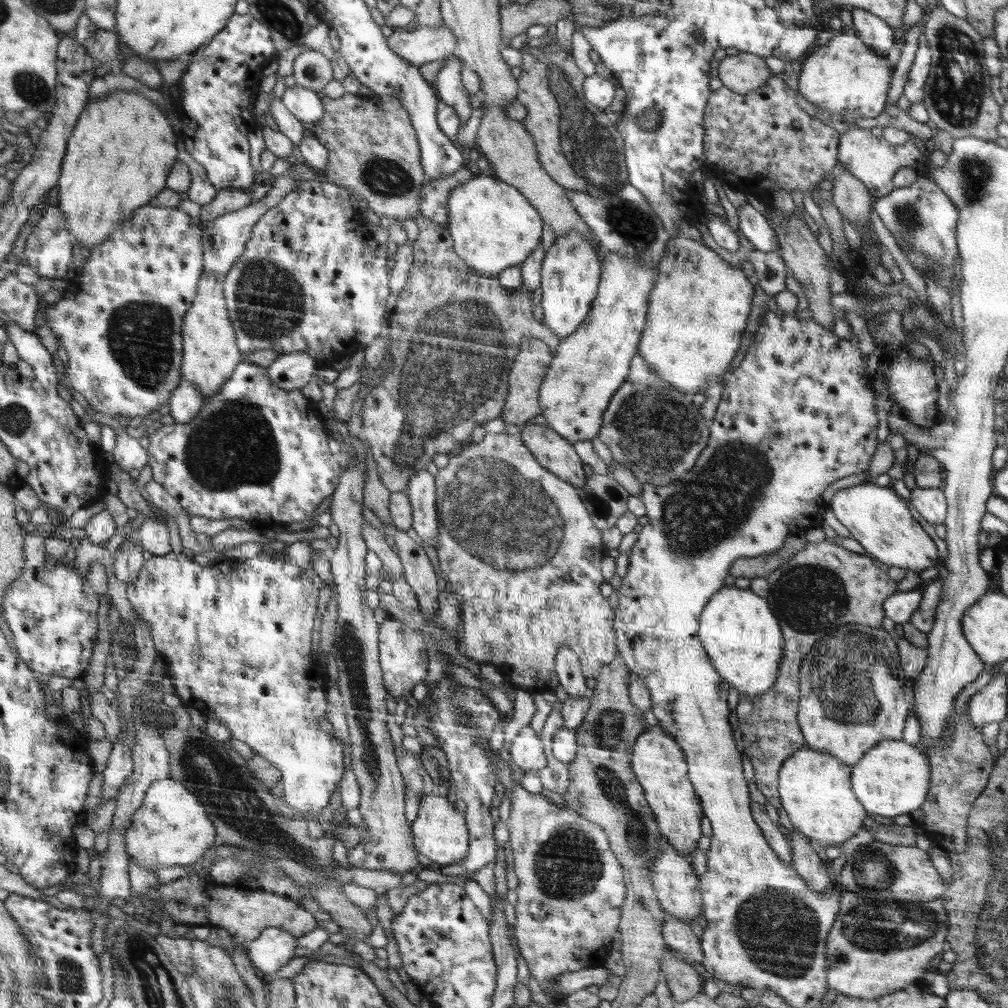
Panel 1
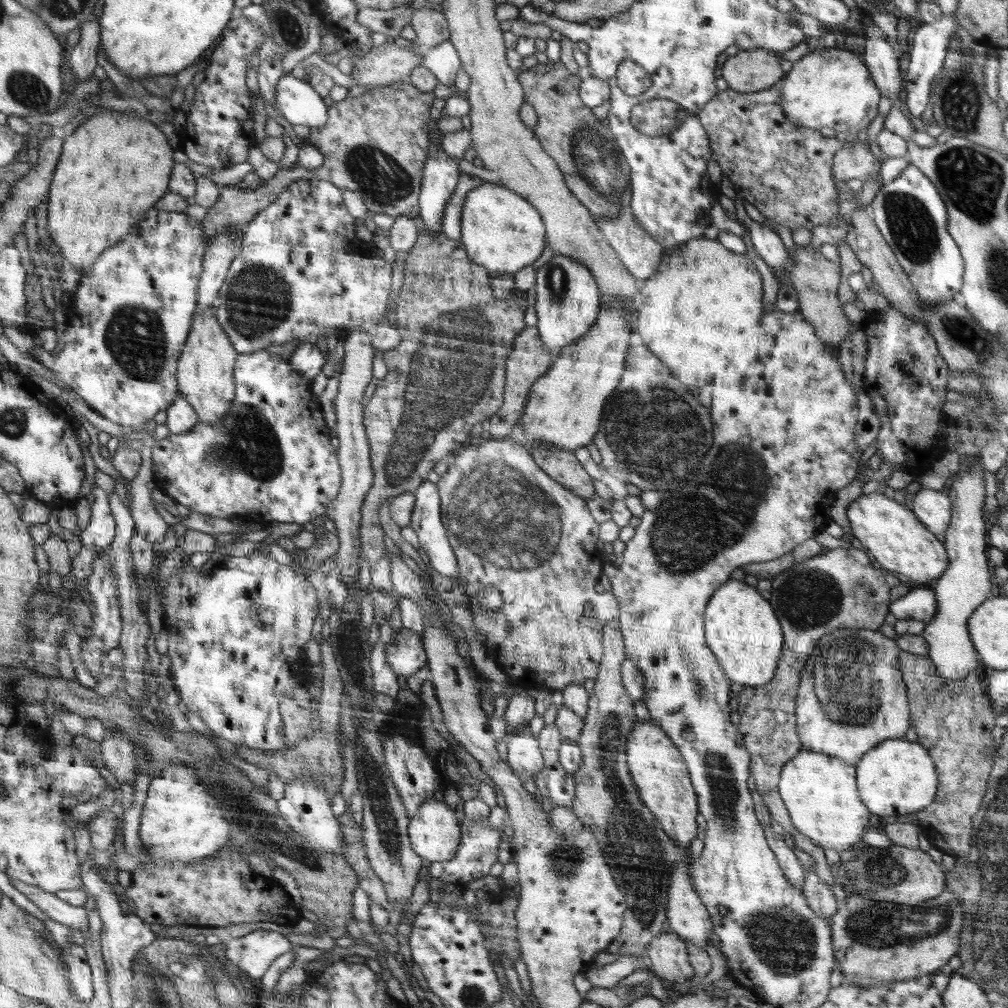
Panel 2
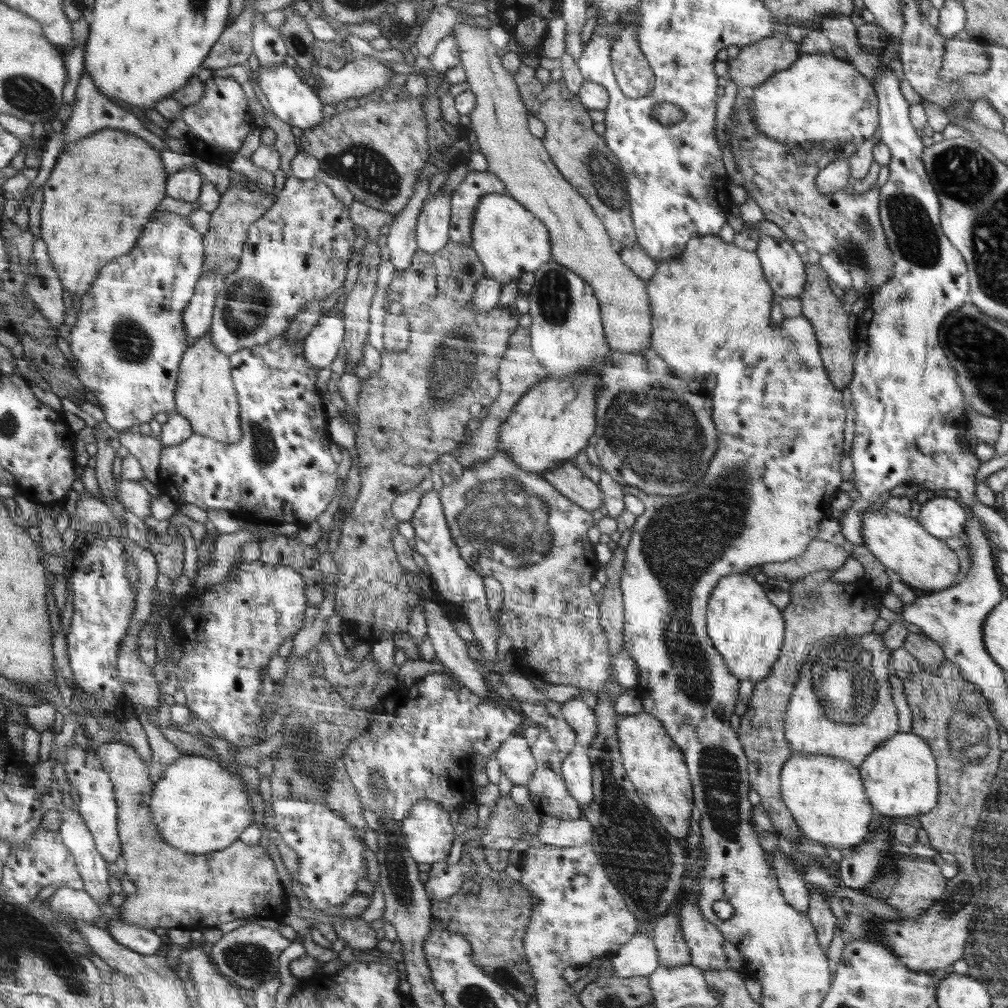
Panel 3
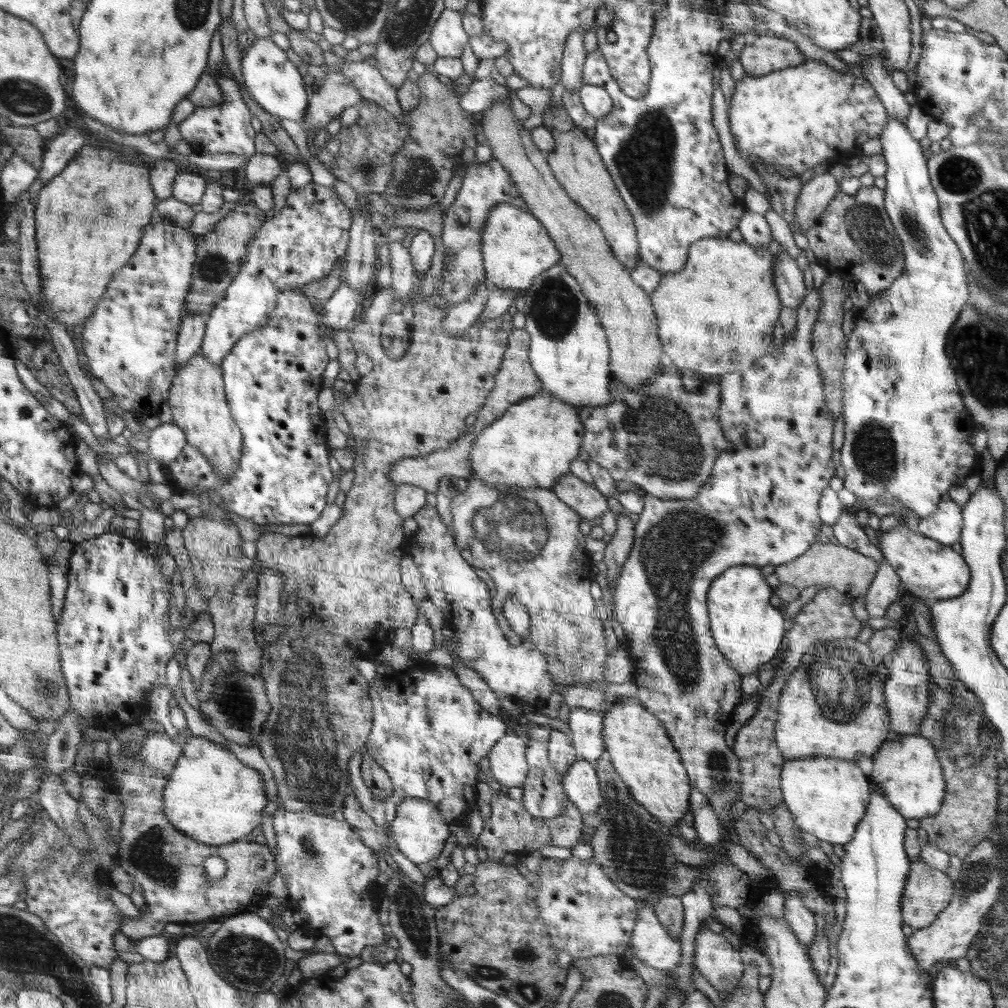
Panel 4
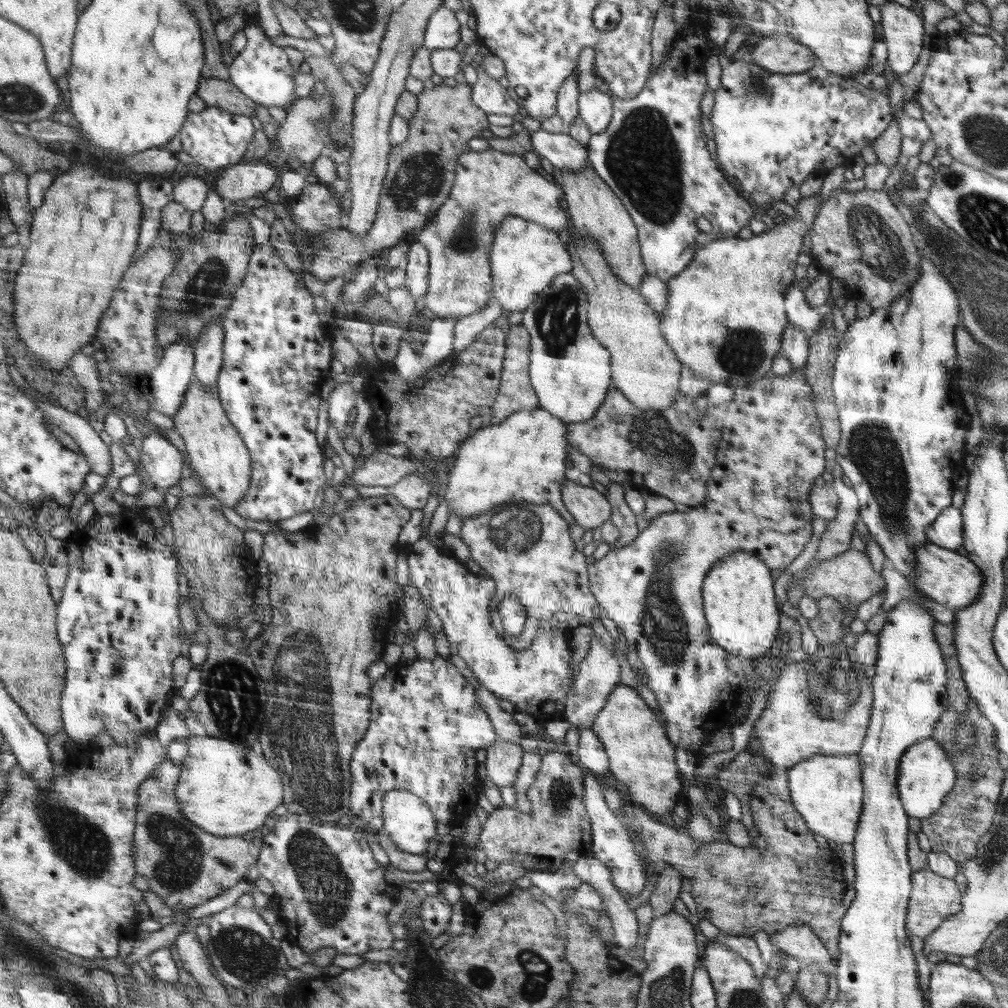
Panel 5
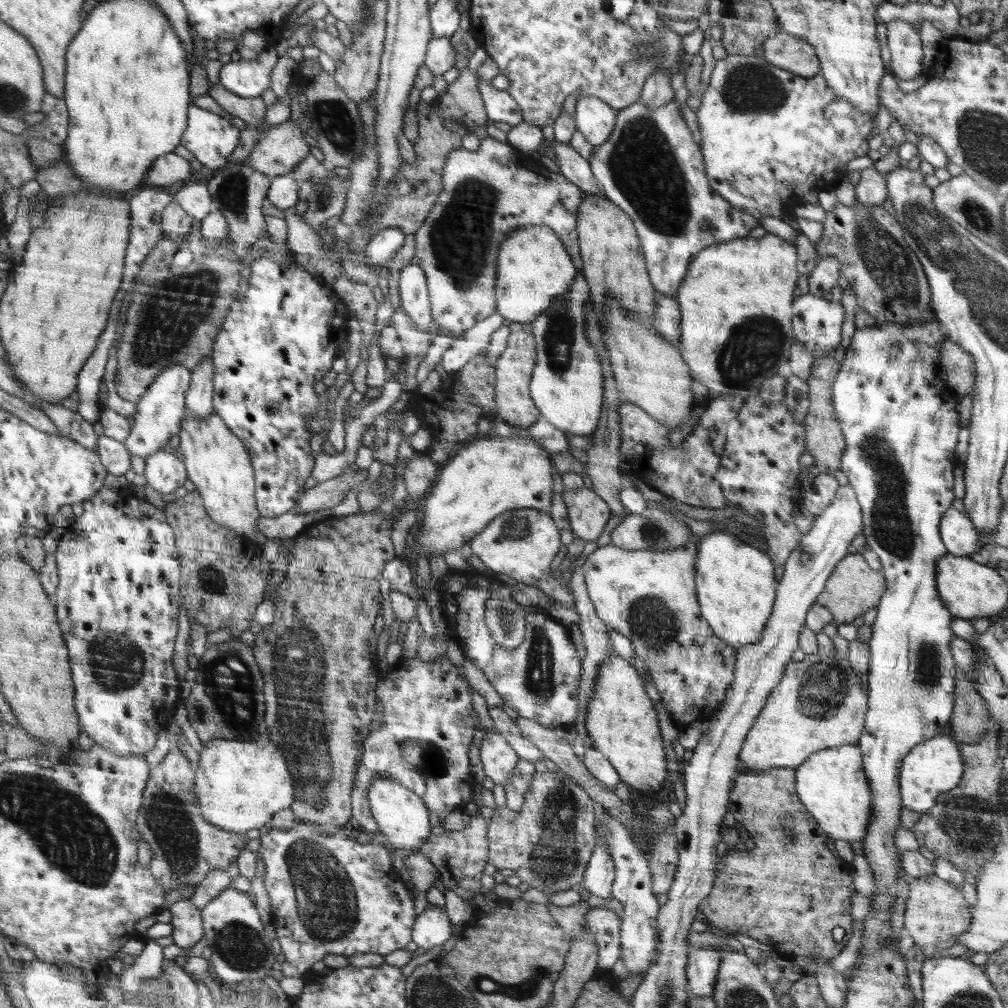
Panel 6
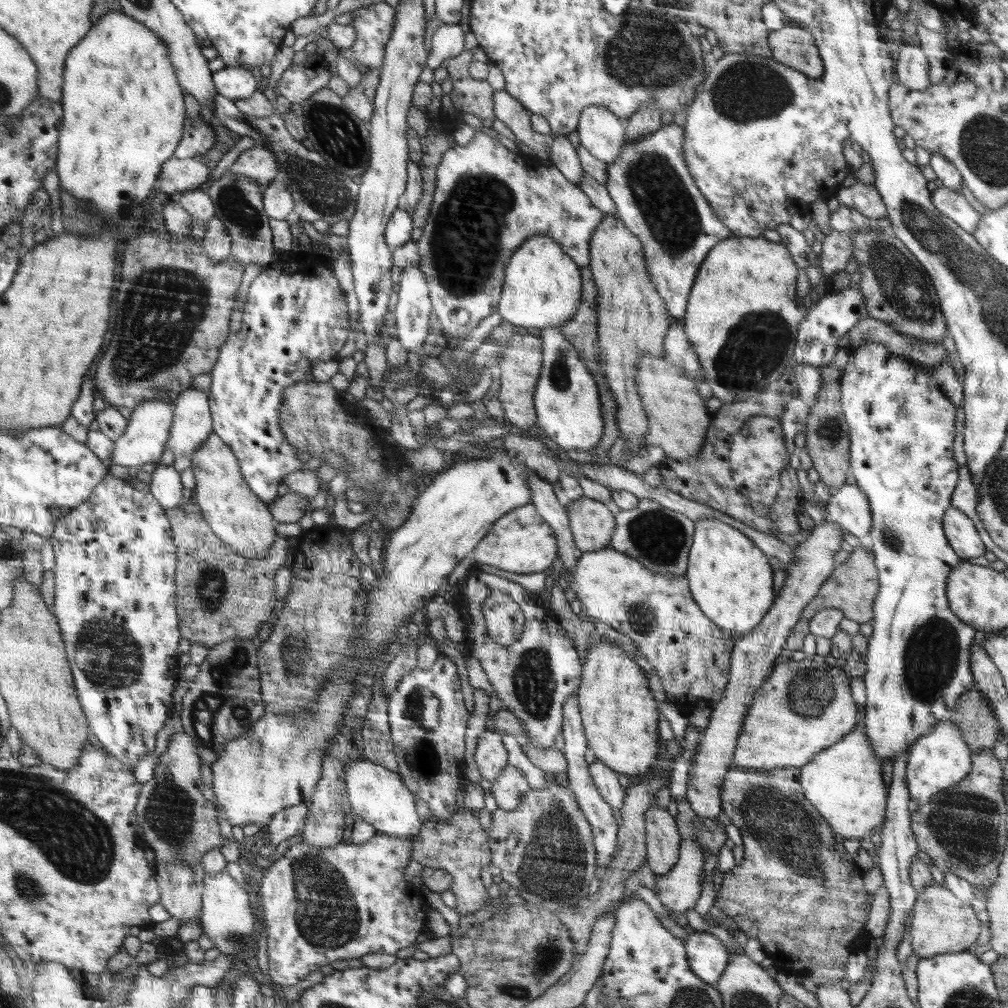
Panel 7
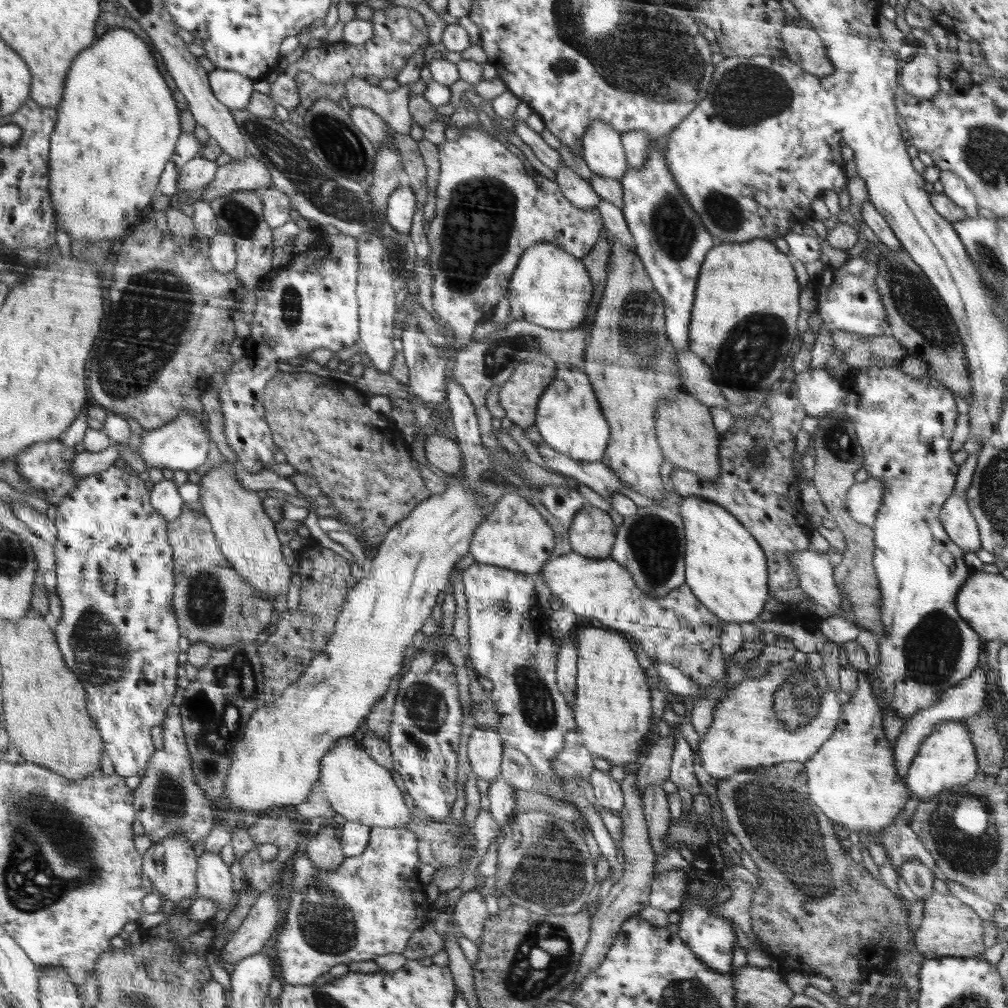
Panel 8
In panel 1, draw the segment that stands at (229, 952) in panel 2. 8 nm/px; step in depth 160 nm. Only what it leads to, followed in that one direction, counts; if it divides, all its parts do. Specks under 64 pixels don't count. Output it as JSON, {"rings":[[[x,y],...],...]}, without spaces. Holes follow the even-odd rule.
{"rings":[[[276,927],[265,929],[261,936],[254,941],[241,940],[239,937],[237,939],[241,941],[242,946],[247,950],[248,958],[258,973],[266,979],[272,977],[272,972],[280,970],[282,966],[286,966],[290,962],[290,958],[295,956],[295,949],[297,949],[298,945],[295,936],[290,936],[288,931]]]}

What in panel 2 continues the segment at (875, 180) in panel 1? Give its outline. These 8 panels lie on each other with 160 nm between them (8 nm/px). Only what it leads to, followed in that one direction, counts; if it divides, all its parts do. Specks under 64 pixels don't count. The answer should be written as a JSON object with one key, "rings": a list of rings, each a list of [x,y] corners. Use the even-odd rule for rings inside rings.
{"rings":[[[855,143],[854,146],[844,146],[833,157],[834,177],[841,181],[858,178],[864,182],[879,180],[879,185],[884,184],[880,179],[880,166],[882,159],[874,157],[874,154],[865,146],[865,143]]]}

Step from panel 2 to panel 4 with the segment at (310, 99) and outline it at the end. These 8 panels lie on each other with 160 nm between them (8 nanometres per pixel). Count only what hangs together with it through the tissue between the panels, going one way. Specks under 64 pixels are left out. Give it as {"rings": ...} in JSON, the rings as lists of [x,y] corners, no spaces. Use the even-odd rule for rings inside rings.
{"rings":[[[256,36],[252,45],[247,46],[246,54],[242,53],[241,67],[245,86],[260,109],[280,119],[288,118],[288,120],[303,123],[306,107],[310,104],[308,94],[304,90],[302,76],[298,74],[296,66],[286,58],[284,50],[280,49],[270,38],[257,38]]]}

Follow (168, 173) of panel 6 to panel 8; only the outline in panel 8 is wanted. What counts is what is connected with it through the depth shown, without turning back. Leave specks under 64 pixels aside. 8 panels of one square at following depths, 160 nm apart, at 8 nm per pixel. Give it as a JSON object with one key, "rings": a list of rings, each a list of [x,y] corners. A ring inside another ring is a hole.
{"rings":[[[201,155],[186,162],[181,168],[177,180],[178,192],[202,190],[215,177],[217,167],[214,161],[210,161]]]}

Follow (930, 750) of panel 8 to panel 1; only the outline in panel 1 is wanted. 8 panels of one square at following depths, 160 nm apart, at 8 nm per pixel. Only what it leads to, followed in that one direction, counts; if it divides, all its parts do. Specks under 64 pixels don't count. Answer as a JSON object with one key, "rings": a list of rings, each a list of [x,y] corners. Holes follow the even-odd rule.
{"rings":[[[900,739],[879,742],[864,753],[864,756],[852,767],[851,789],[867,812],[887,816],[893,821],[899,814],[916,810],[926,800],[930,784],[930,761],[926,754],[920,751],[914,745]]]}

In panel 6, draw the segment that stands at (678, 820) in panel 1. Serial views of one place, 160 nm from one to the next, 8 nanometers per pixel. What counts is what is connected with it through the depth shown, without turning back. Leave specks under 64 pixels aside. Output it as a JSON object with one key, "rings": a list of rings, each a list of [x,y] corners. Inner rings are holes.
{"rings":[[[611,650],[605,661],[599,664],[592,698],[585,712],[586,730],[592,746],[608,758],[622,782],[643,794],[653,794],[666,780],[666,758],[658,730],[658,716],[646,694],[634,666],[630,668],[628,660]]]}

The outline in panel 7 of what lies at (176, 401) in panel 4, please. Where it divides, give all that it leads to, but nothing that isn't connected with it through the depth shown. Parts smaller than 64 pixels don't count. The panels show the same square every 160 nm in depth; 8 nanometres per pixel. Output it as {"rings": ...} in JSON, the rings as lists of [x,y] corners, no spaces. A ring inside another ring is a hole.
{"rings":[[[213,432],[189,458],[196,479],[193,501],[201,507],[213,533],[238,556],[244,556],[253,563],[266,558],[277,541],[272,516],[267,504],[250,490],[234,450]]]}

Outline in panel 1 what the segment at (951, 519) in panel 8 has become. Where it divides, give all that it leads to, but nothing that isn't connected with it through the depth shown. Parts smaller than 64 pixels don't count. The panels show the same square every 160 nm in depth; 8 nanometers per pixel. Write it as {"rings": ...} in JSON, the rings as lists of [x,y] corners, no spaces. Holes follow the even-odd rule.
{"rings":[[[920,488],[911,490],[911,503],[916,512],[932,524],[942,524],[947,515],[947,500],[941,488]]]}

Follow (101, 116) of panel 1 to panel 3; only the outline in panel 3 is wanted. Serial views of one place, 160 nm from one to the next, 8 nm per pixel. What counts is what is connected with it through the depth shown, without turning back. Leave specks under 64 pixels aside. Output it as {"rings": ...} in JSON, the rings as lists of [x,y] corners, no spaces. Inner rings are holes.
{"rings":[[[104,128],[94,132],[90,138],[66,145],[66,150],[59,155],[49,178],[42,186],[43,200],[39,207],[41,220],[35,226],[48,246],[48,256],[64,290],[68,290],[71,296],[85,296],[104,266],[132,250],[144,232],[145,225],[152,220],[152,215],[158,211],[157,207],[168,196],[167,179],[160,152],[130,132]]]}

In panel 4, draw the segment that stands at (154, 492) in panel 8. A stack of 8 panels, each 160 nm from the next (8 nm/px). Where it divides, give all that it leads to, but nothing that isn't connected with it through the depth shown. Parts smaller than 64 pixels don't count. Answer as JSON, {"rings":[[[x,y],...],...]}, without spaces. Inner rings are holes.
{"rings":[[[161,423],[147,432],[149,452],[154,460],[168,466],[187,444],[184,431],[174,423]]]}

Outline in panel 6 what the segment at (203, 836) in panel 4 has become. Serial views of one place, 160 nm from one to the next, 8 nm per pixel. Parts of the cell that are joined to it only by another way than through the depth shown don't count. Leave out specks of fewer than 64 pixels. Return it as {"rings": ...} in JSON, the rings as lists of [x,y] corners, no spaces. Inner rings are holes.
{"rings":[[[262,732],[260,740],[242,742],[238,740],[214,739],[203,744],[196,763],[197,772],[194,777],[193,795],[197,798],[197,805],[201,807],[201,814],[208,823],[220,829],[241,834],[262,828],[272,818],[272,814],[296,802],[296,794],[289,773],[285,755],[272,742],[267,742]]]}

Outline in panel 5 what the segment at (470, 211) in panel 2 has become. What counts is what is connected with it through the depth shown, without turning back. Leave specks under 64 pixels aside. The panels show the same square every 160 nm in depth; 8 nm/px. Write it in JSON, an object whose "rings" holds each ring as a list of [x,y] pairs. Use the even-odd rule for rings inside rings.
{"rings":[[[508,216],[498,225],[494,233],[489,254],[493,296],[518,317],[534,302],[541,290],[548,289],[553,278],[572,272],[573,259],[561,235],[548,227],[518,216]]]}

